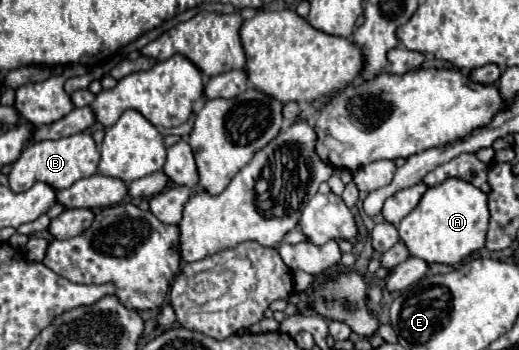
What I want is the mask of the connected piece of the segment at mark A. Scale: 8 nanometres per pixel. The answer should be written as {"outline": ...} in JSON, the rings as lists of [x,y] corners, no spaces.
{"outline":[[[450,178],[432,186],[422,196],[418,208],[410,212],[398,226],[400,240],[406,244],[410,256],[426,264],[456,264],[484,246],[488,230],[488,202],[486,194],[476,186]]]}

